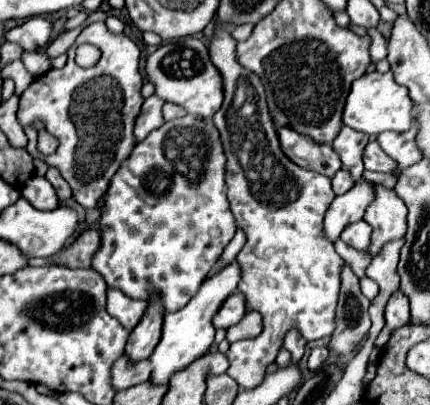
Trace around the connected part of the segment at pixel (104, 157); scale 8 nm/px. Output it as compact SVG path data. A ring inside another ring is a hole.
M90 23L82 27L74 45L68 49L68 61L62 69L52 69L20 95L18 121L24 125L28 137L28 153L36 159L42 159L48 165L60 169L62 177L70 183L74 199L86 207L96 207L98 199L110 185L112 175L118 171L122 161L130 155L134 147L134 121L142 107L142 75L138 71L140 49L124 33L110 33L106 23ZM82 43L92 43L100 47L102 59L90 69L82 69L74 61L74 51ZM104 101L104 103L102 103ZM100 103L100 105L96 105ZM34 121L42 121L46 131L58 137L60 145L54 155L42 155L36 149L36 129Z

